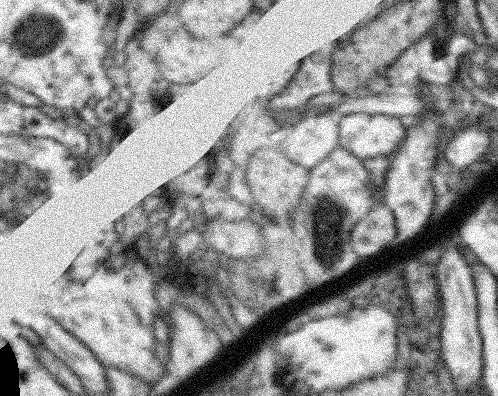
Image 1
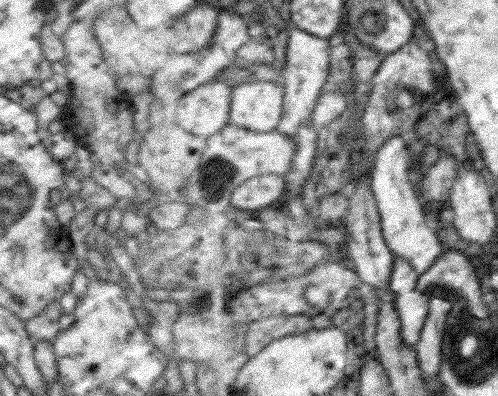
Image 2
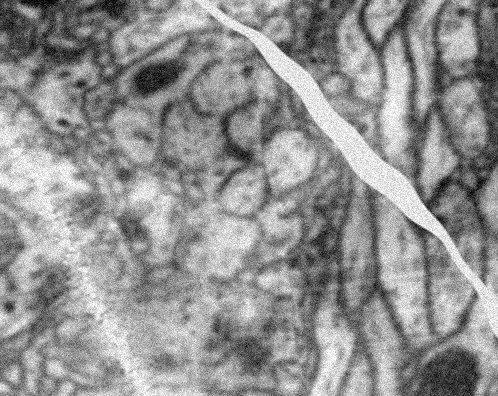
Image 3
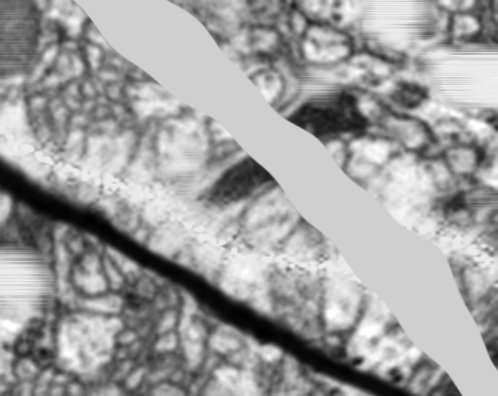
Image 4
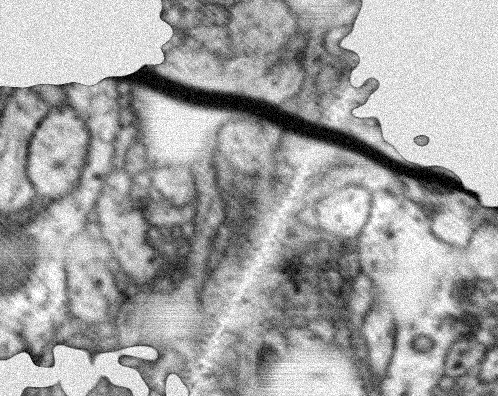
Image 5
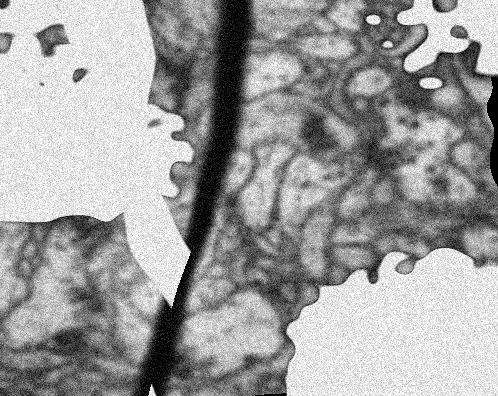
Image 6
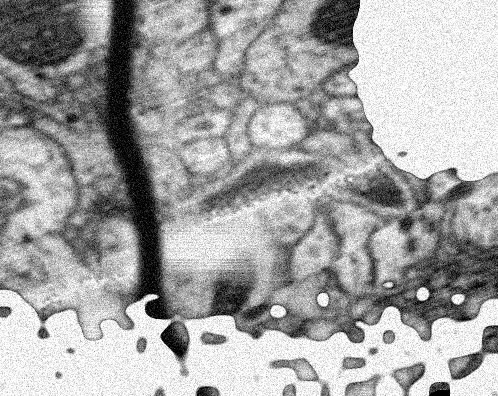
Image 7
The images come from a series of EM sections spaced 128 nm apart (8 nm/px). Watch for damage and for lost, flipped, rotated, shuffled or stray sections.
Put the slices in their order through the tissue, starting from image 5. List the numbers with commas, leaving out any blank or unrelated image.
5, 4, 7, 6, 1, 2, 3

